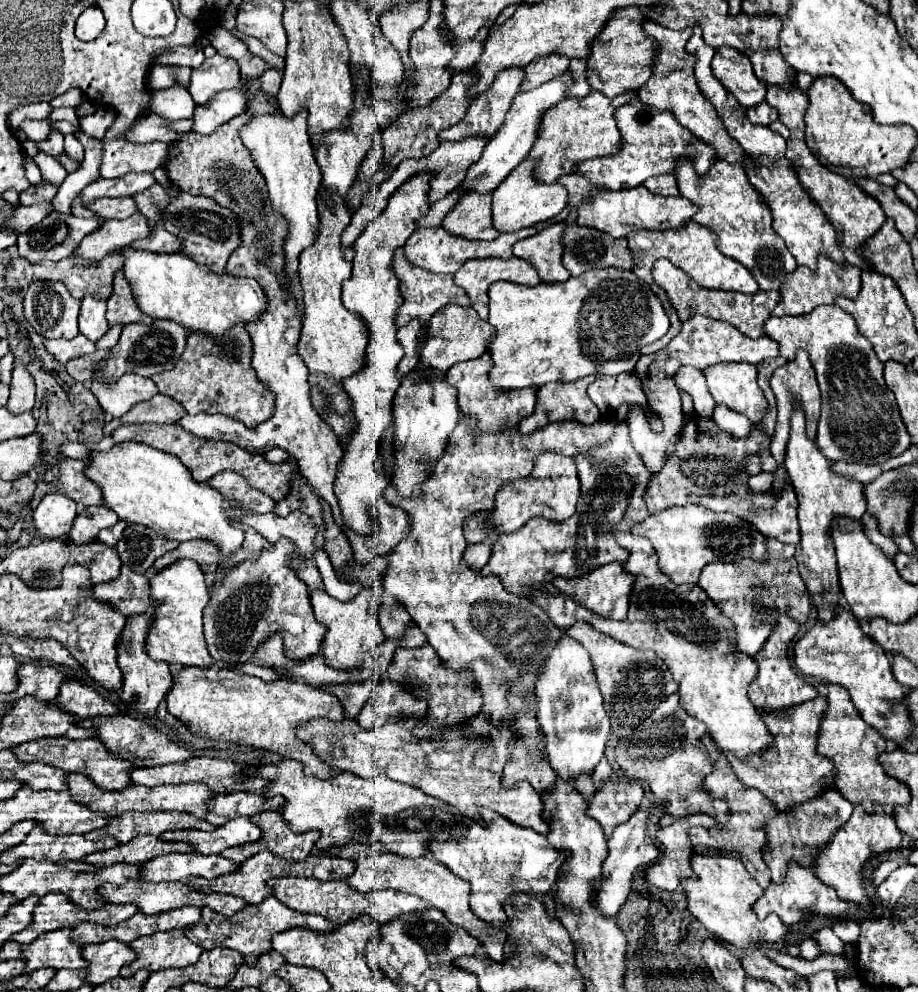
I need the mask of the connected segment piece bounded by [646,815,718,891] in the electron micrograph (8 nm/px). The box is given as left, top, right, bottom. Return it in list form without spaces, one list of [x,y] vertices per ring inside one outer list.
[[[690,815],[690,817],[678,819],[668,827],[658,829],[656,841],[660,841],[662,845],[662,855],[646,871],[646,881],[650,885],[658,889],[674,891],[680,887],[680,881],[684,877],[692,877],[694,845],[690,843],[690,827],[696,827],[696,825],[714,829],[718,821],[708,815]]]

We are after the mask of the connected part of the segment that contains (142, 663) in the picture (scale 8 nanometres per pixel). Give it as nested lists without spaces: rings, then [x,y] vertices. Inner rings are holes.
[[[150,601],[150,607],[146,613],[138,615],[138,617],[128,617],[128,623],[124,627],[122,633],[122,643],[118,643],[118,667],[122,669],[124,675],[124,683],[122,683],[122,701],[128,703],[130,707],[134,707],[138,713],[142,715],[154,715],[158,703],[166,697],[170,683],[172,683],[172,675],[170,675],[170,667],[168,663],[156,663],[148,657],[148,653],[144,653],[144,639],[148,635],[148,629],[154,621],[154,613],[158,609],[156,601]]]

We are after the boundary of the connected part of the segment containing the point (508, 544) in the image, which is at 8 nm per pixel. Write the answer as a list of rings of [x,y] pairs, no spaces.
[[[588,451],[576,455],[576,465],[578,465],[578,479],[580,479],[580,505],[576,507],[576,513],[568,521],[538,521],[536,517],[524,525],[524,529],[518,529],[516,533],[506,533],[504,537],[496,539],[496,545],[492,545],[492,557],[488,565],[480,571],[482,575],[496,575],[500,577],[504,589],[508,589],[514,595],[526,595],[528,587],[538,587],[542,589],[544,583],[554,581],[556,577],[582,577],[590,573],[596,567],[602,567],[612,561],[626,561],[628,559],[628,549],[616,545],[616,537],[612,537],[612,529],[620,517],[624,517],[624,507],[628,507],[628,493],[632,491],[632,479],[622,473],[614,473],[608,477],[604,473],[604,461],[600,467],[594,467],[592,461],[588,461]]]

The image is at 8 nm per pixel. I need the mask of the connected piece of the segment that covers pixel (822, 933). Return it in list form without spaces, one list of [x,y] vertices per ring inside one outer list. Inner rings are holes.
[[[828,927],[820,929],[820,931],[814,935],[814,939],[820,943],[820,947],[822,947],[826,953],[840,955],[842,949],[844,949],[844,943],[842,943],[842,941],[836,937],[836,933],[834,933],[832,929],[828,929]]]

